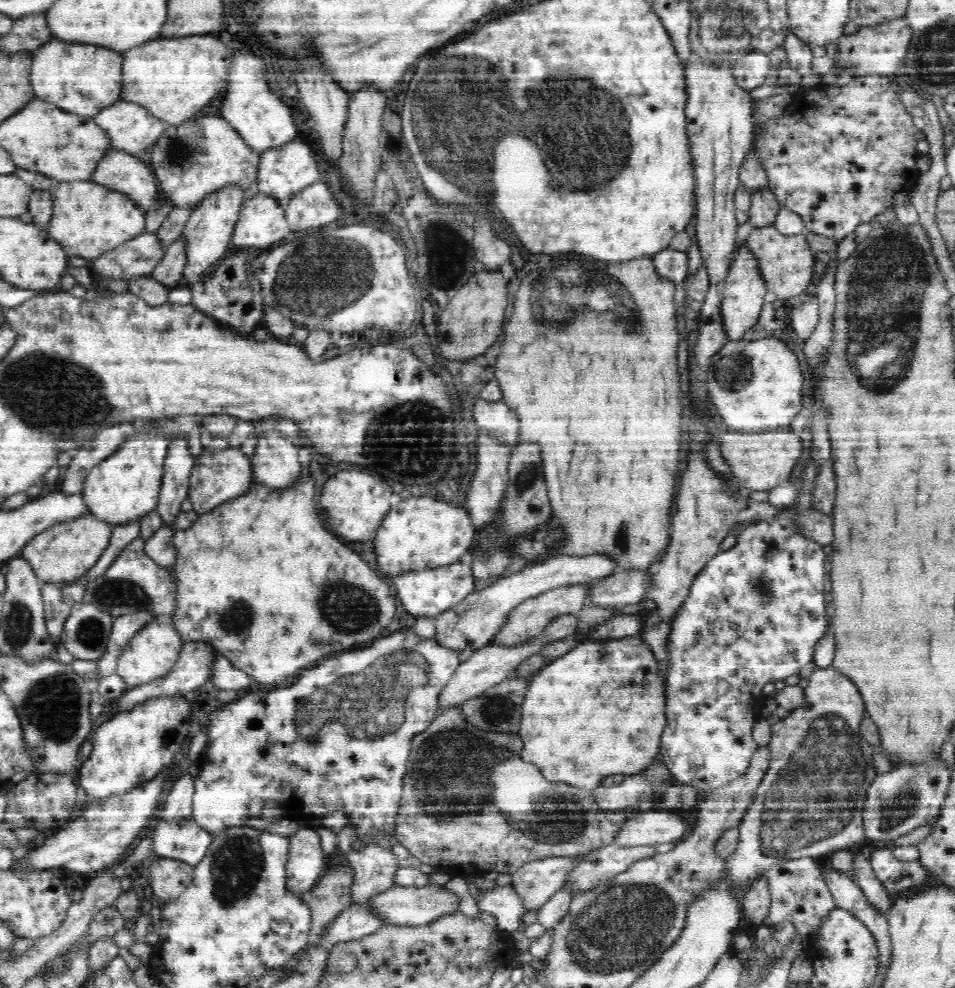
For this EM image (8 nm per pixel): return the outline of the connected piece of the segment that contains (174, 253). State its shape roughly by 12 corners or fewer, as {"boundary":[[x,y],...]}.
{"boundary":[[180,236],[167,245],[149,279],[167,290],[183,285],[187,257]]}

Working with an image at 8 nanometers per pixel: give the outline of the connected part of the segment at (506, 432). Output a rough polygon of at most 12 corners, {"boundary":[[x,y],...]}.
{"boundary":[[478,398],[472,413],[494,440],[515,446],[516,411]]}

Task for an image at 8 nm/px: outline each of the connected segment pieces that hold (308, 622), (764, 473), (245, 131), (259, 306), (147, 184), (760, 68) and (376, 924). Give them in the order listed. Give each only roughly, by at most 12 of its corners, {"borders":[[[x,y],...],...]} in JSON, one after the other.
{"borders":[[[309,469],[174,539],[173,625],[258,683],[380,637],[398,599]],[[724,430],[719,447],[748,492],[788,482],[798,432]],[[232,50],[221,116],[257,153],[296,141],[265,62]],[[239,250],[186,284],[191,305],[237,334],[264,318],[254,256]],[[110,148],[90,180],[157,207],[156,177],[140,156]],[[764,52],[734,61],[736,84],[752,91],[764,84],[770,68]],[[352,904],[326,934],[329,949],[384,925],[372,907]]]}

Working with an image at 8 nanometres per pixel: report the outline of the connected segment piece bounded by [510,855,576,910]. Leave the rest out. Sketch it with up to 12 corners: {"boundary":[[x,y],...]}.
{"boundary":[[576,855],[543,858],[512,874],[526,910],[562,889]]}

